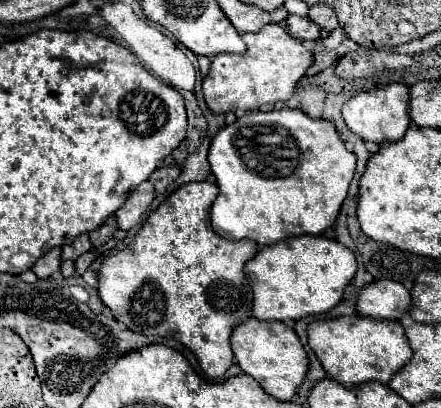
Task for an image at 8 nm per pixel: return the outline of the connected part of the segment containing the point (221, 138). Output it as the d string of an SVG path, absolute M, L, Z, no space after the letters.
M295 108L245 112L213 136L207 160L219 186L219 194L211 206L213 230L231 240L253 240L259 246L275 244L289 236L323 234L333 226L355 174L355 154L345 148L335 124L323 118L309 118Z

